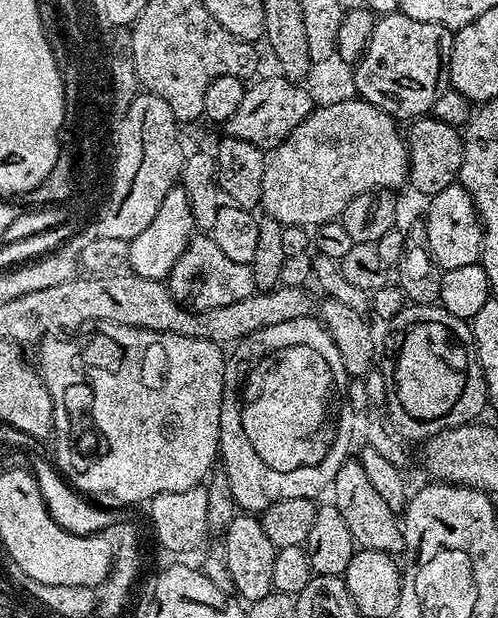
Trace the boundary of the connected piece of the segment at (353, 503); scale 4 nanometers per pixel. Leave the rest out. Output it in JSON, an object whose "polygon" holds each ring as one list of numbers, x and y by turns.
{"polygon":[[349,458,344,461,334,478,330,496,342,518,346,518,346,526,350,526,350,534,360,548,378,550,394,557,399,557,405,551,401,517,390,510,386,502,382,502,382,497,378,495,378,490,374,490,370,478,366,478,366,470,362,470,359,459]]}

